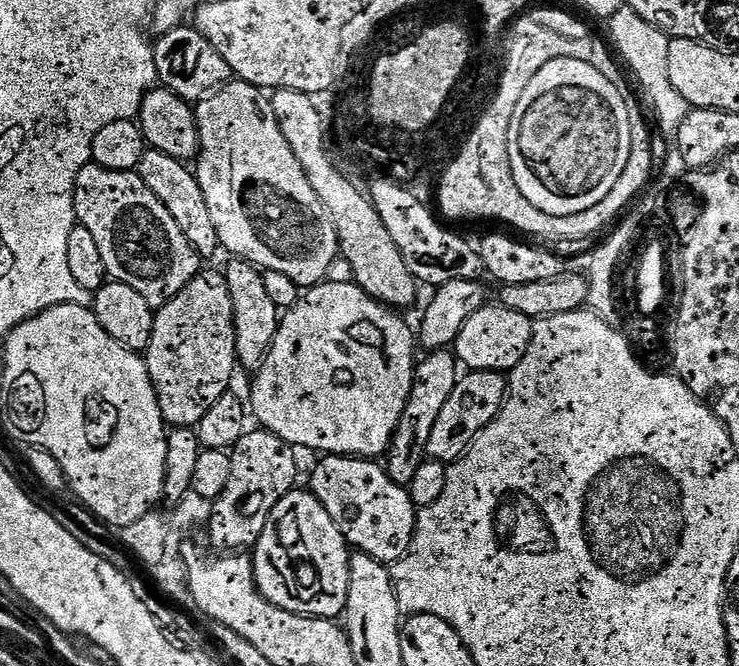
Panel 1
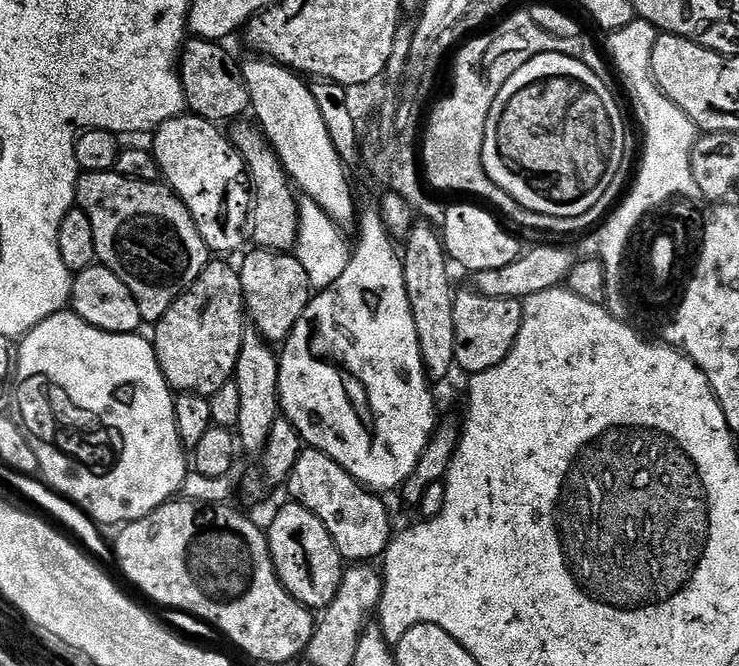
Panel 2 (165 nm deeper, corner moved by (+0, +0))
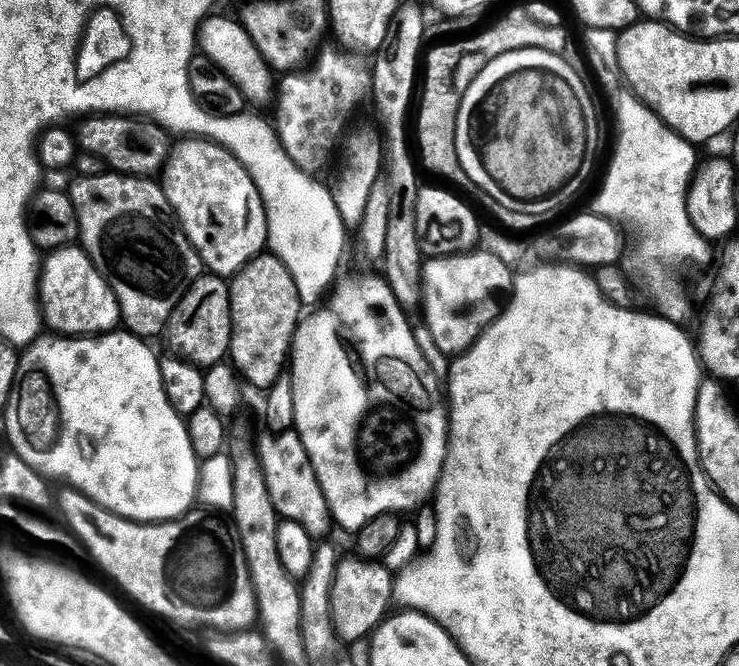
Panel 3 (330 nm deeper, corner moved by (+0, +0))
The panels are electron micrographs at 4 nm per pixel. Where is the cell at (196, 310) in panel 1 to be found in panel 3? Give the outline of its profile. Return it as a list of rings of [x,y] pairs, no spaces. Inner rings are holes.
[[[215,274],[201,275],[192,286],[191,292],[184,295],[184,301],[174,310],[166,328],[166,337],[171,350],[181,360],[209,370],[216,365],[223,365],[232,351],[232,290],[227,279]]]

